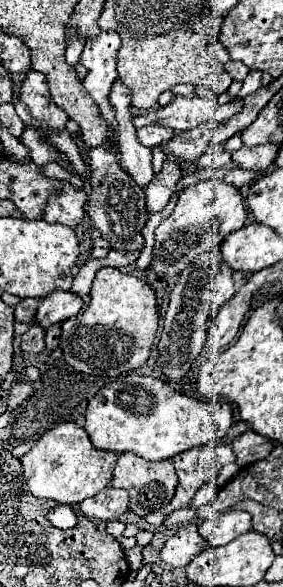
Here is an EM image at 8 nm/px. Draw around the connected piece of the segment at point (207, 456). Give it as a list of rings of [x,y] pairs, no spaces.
[[[222,442],[196,446],[196,448],[190,448],[188,452],[174,456],[172,462],[174,462],[174,468],[176,468],[176,474],[180,480],[176,494],[166,508],[162,508],[160,512],[148,514],[146,522],[152,526],[160,526],[162,520],[170,512],[174,512],[182,506],[188,506],[188,502],[192,500],[196,490],[202,484],[210,482],[218,474],[218,470],[232,460],[234,460],[232,448],[228,444],[222,444]]]

